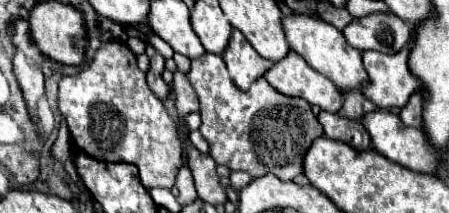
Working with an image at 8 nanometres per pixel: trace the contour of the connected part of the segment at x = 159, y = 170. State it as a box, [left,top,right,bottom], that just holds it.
[59,41,181,189]

